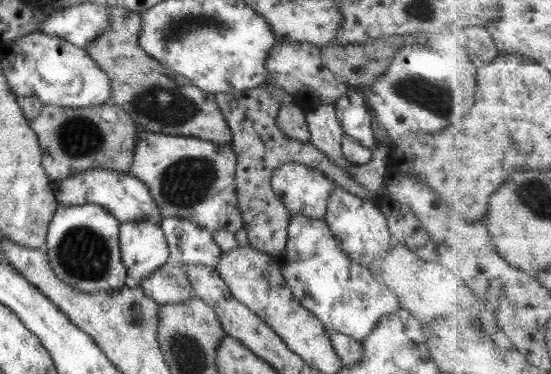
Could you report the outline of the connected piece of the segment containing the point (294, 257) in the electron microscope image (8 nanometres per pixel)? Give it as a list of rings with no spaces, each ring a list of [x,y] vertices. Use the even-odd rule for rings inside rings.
[[[290,214],[284,250],[281,254],[275,255],[273,261],[290,288],[291,294],[302,307],[318,318],[326,331],[347,335],[354,341],[360,342],[376,327],[379,319],[400,308],[398,296],[383,283],[374,279],[369,268],[362,267],[346,257],[323,219],[310,219],[304,215]]]

